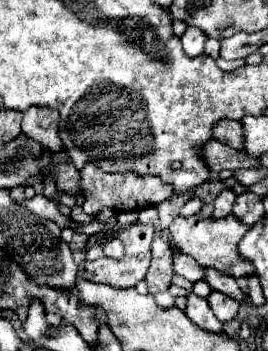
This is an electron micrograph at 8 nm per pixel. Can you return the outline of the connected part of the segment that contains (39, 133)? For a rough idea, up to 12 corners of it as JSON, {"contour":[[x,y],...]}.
{"contour":[[30,107],[22,131],[48,151],[60,153],[58,111]]}

